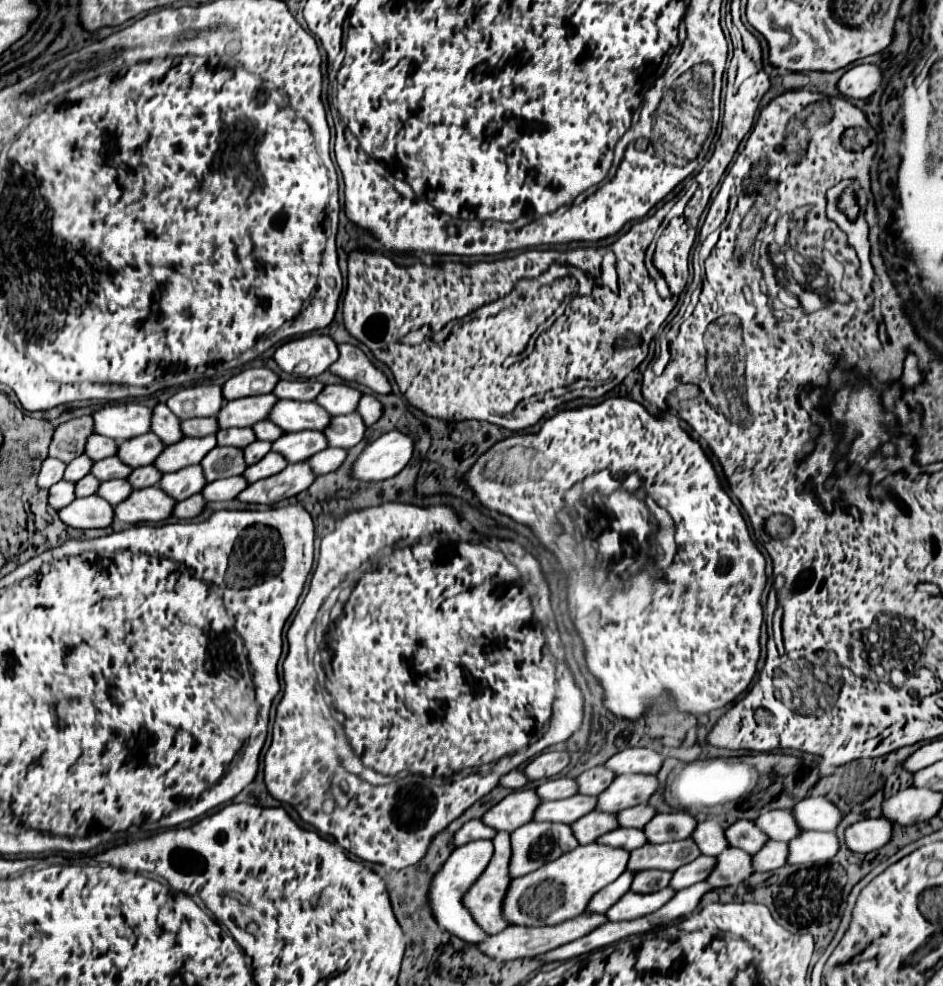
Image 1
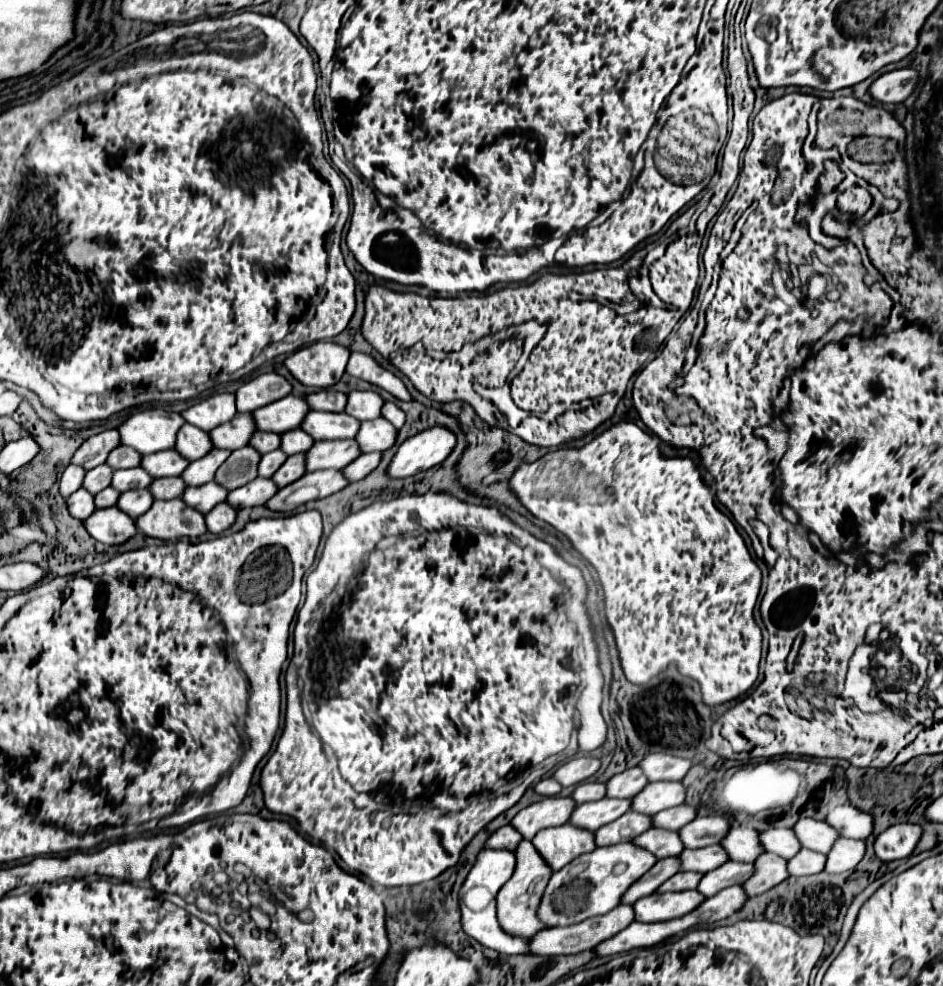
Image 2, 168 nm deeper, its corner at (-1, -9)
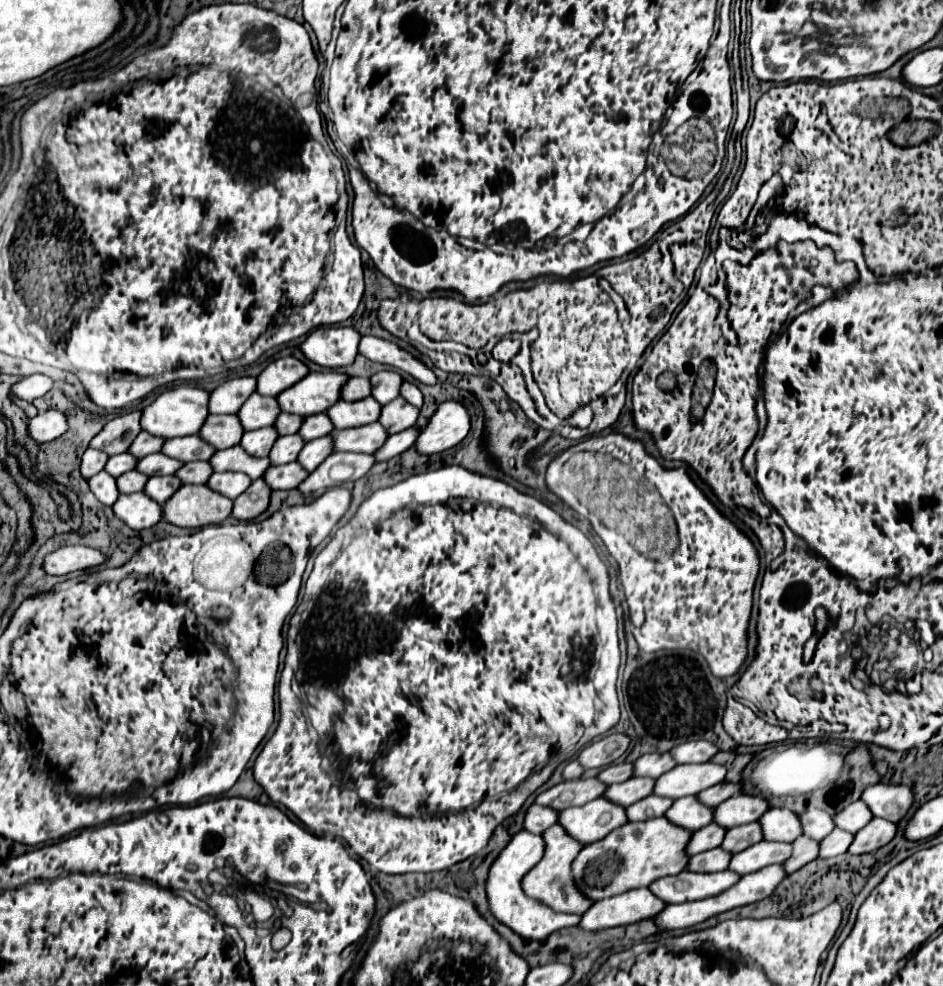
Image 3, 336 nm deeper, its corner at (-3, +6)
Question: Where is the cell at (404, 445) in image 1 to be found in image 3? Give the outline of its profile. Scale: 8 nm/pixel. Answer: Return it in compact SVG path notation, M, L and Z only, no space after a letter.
M455 400L443 402L423 428L415 448L419 454L437 454L457 446L471 428L469 410Z

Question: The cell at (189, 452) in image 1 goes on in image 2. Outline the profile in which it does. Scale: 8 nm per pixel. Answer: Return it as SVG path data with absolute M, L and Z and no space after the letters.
M213 449L209 451L205 457L191 461L185 471L179 475L187 485L203 485L213 481L213 475L217 471L217 467L229 457L229 451L225 449Z

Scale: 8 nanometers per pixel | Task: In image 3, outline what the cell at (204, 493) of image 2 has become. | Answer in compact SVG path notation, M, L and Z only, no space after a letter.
M221 472L221 474L211 476L207 484L215 488L215 492L223 492L223 496L237 498L251 486L251 478L241 472Z

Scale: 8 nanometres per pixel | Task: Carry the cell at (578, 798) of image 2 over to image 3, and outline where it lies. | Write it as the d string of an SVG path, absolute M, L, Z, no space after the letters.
M621 762L621 764L611 764L607 766L599 778L605 784L617 784L617 782L625 782L629 778L633 778L633 764L631 762Z

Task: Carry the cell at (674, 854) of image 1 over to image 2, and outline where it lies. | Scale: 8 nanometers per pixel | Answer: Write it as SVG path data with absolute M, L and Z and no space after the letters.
M709 845L701 849L683 849L679 859L679 871L695 871L705 873L713 871L713 867L719 867L725 863L725 851L721 851L719 845Z

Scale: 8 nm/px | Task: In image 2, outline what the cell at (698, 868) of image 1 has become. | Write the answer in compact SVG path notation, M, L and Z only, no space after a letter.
M723 863L721 867L705 873L697 885L697 891L705 897L715 895L717 891L731 887L731 885L741 885L745 879L749 879L749 873L753 873L753 863Z

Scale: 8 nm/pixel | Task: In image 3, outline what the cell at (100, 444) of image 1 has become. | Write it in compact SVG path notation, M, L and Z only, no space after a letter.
M141 432L141 434L135 438L135 442L131 444L129 452L131 452L133 456L143 458L143 456L147 456L147 454L161 452L163 444L165 444L163 438L159 438L159 436L151 436L151 434L147 434L147 432Z

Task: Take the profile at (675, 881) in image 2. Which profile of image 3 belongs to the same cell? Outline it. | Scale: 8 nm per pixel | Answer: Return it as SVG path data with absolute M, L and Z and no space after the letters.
M713 848L707 852L701 852L689 860L689 870L691 872L719 872L725 870L731 862L731 852L723 848Z

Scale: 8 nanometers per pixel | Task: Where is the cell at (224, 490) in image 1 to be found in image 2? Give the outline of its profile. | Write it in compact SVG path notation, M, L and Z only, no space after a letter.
M255 477L247 485L229 491L225 503L231 507L237 507L237 509L255 507L255 505L263 505L265 499L271 499L275 493L277 493L277 485L271 479Z

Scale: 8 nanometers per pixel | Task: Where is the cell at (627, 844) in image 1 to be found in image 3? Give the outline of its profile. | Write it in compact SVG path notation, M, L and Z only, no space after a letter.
M685 796L675 800L673 808L667 810L667 818L673 824L683 824L683 828L691 828L691 830L699 830L707 824L711 824L715 814L713 806L703 804L697 796Z

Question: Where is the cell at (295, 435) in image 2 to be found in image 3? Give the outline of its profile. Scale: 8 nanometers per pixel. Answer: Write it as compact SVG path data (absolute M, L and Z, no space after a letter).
M323 412L323 414L307 416L307 418L305 418L305 422L303 422L303 428L299 430L299 434L303 436L303 440L305 440L305 442L309 442L309 440L315 440L315 438L327 436L333 428L335 428L335 426L333 426L331 418Z

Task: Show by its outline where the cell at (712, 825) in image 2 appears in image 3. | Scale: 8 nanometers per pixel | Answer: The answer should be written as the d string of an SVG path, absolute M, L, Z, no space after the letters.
M739 794L723 804L715 806L715 822L725 828L757 822L769 810L769 802L763 796Z

